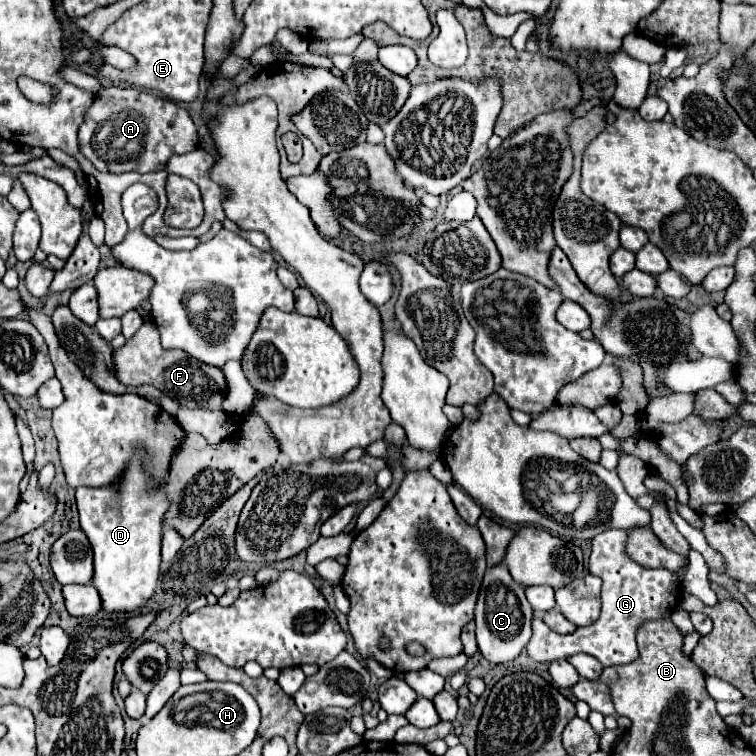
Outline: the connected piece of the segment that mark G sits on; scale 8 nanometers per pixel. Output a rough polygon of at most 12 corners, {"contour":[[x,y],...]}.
{"contour":[[626,531],[592,539],[600,619],[558,635],[536,615],[534,661],[638,659],[636,631],[678,605],[678,577],[626,555]]}

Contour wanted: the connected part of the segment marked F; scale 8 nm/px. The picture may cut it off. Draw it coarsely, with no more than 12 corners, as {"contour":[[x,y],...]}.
{"contour":[[146,321],[114,351],[116,377],[184,407],[220,409],[226,379]]}

